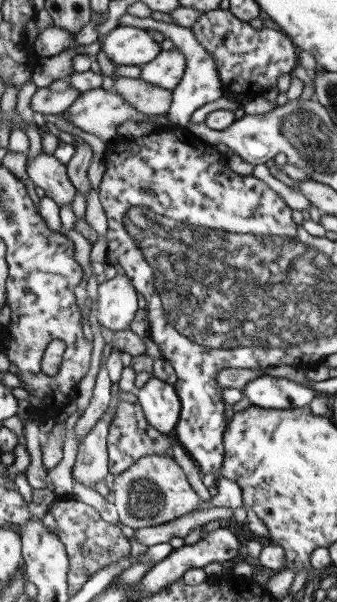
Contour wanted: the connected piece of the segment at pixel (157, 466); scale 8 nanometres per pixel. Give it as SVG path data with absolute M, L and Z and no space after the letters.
M144 456L128 470L114 477L114 504L119 521L130 528L139 529L170 522L196 510L201 504L182 467L171 457Z

